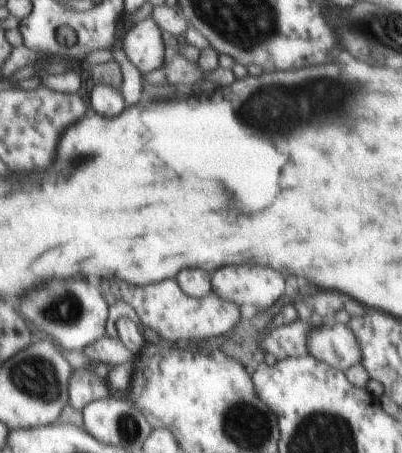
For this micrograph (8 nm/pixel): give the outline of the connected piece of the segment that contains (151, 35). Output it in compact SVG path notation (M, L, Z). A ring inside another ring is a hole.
M152 17L129 29L123 39L123 49L142 75L160 69L166 59L162 30Z

